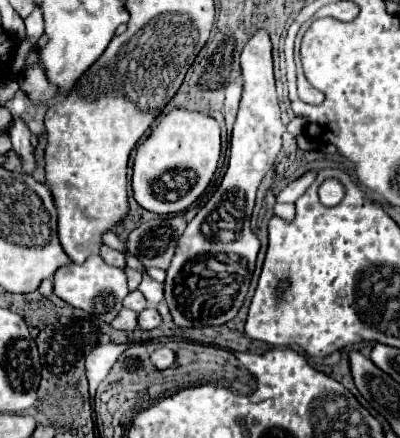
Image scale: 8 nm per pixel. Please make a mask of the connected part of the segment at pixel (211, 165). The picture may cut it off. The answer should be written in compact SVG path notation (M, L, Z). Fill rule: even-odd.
M172 109L162 115L150 137L138 147L132 173L134 199L146 211L158 215L186 211L210 185L220 159L220 127L210 115Z

